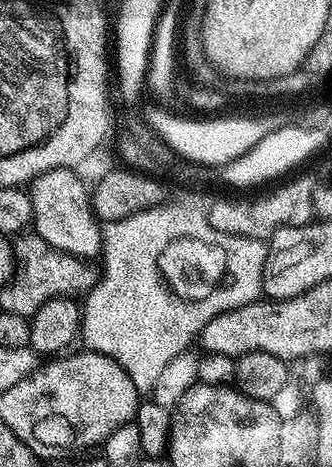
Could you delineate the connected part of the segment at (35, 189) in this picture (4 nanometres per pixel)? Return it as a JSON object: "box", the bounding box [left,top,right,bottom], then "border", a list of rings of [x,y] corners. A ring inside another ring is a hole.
{"box":[28,168,102,260],"border":[[[56,168],[44,172],[29,183],[28,193],[32,208],[32,230],[52,248],[60,248],[78,258],[94,260],[102,252],[102,226],[90,208],[88,187],[70,168]]]}

